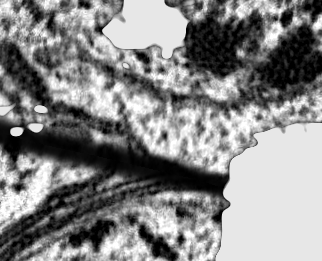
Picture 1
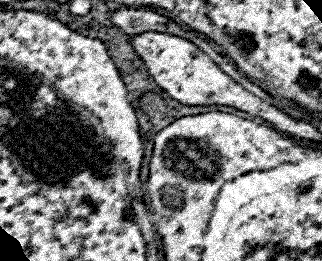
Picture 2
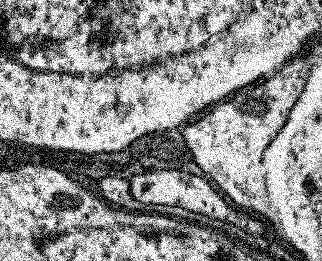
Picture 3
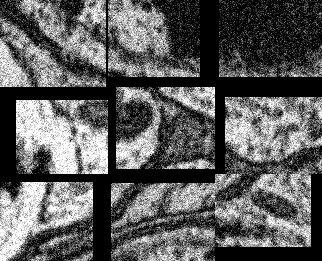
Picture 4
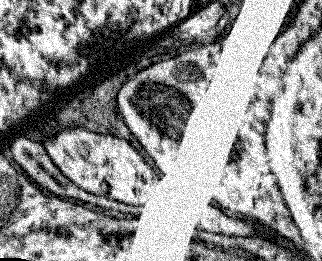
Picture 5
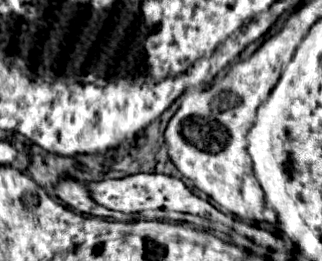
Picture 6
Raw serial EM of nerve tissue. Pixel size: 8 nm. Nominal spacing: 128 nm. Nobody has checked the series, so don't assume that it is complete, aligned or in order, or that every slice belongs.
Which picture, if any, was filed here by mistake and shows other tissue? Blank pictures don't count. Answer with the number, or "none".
none

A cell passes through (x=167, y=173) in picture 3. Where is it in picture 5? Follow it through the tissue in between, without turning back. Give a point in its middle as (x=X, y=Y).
(x=117, y=169)

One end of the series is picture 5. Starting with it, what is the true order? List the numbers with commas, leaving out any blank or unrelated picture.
5, 2, 6, 4, 1, 3

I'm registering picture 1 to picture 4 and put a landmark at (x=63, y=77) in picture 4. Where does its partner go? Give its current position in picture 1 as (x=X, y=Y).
(x=56, y=111)

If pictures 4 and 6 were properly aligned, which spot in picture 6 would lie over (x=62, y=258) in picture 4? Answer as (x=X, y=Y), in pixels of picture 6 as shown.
(x=256, y=250)

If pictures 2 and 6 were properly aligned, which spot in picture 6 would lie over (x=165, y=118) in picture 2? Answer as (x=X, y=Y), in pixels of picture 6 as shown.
(x=158, y=149)

